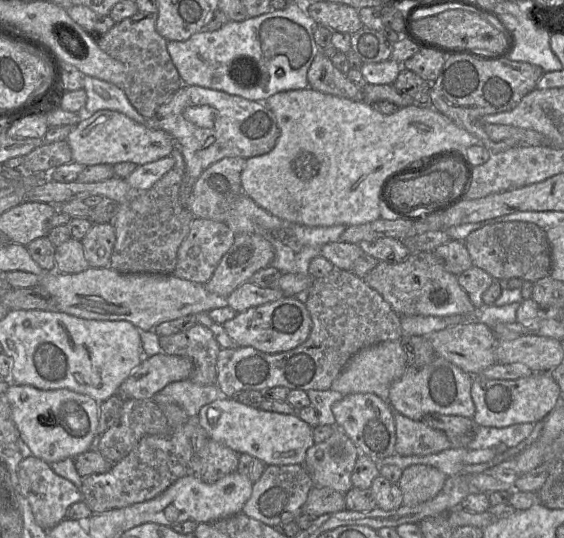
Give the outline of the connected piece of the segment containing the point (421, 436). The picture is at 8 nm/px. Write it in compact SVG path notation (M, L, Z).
M393 411L396 444L395 454L401 456L425 456L451 448L447 436L426 425L422 420L412 420Z

